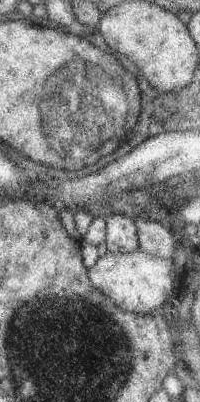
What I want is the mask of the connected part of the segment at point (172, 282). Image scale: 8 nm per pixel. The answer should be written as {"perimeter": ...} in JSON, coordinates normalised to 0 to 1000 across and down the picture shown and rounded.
{"perimeter":[[[685,619],[660,627],[545,627],[440,669],[455,709],[530,734],[615,774],[740,781],[795,776],[885,716],[900,677],[865,647],[790,642]]]}

